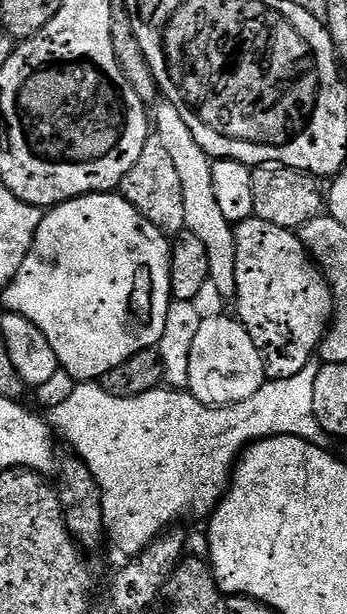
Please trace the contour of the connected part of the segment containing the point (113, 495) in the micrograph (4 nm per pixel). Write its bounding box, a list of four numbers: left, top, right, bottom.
[52,280,331,558]

